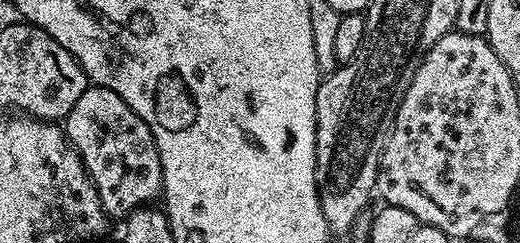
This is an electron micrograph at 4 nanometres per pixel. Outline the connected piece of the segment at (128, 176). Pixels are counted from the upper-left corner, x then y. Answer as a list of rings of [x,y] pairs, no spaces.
[[[91,84],[64,118],[64,132],[84,163],[107,218],[124,219],[133,209],[141,209],[159,200],[162,168],[156,139],[148,123],[144,123],[144,119],[140,119],[140,115],[116,95],[116,91]]]

